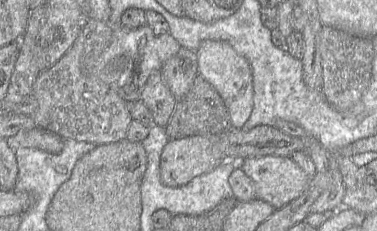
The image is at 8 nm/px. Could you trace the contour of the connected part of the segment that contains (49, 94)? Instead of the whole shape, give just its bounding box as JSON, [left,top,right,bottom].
[32,19,133,146]

